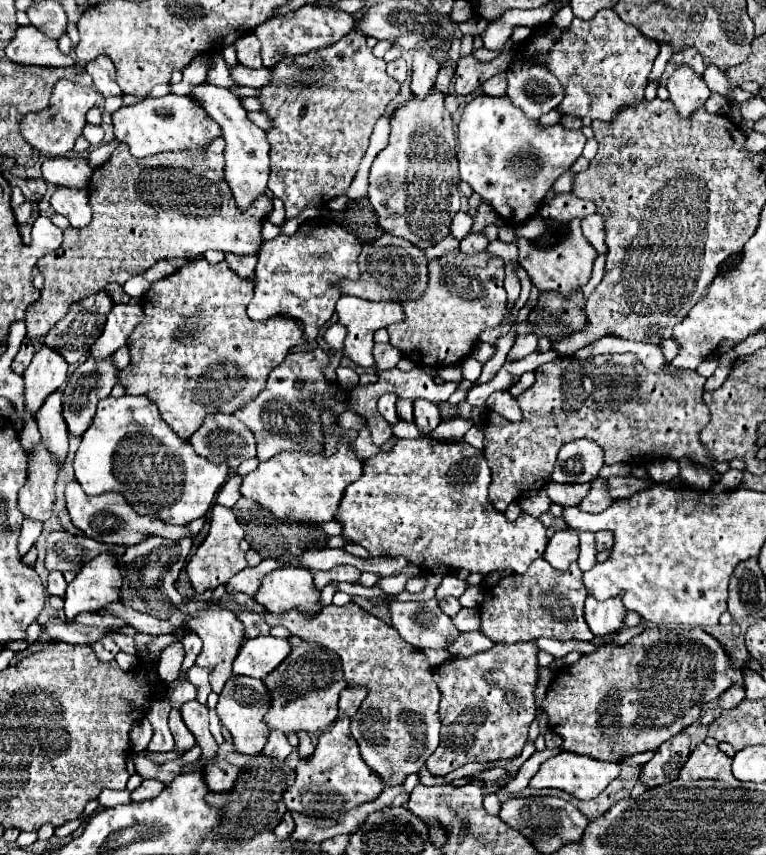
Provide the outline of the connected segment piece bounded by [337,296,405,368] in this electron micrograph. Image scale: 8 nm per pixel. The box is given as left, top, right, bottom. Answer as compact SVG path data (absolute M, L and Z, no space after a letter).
M341 296L337 302L337 316L339 322L347 326L349 334L345 338L345 356L355 362L355 366L367 366L375 368L373 357L373 334L379 328L387 328L389 324L403 322L405 312L397 302L369 302L355 296Z

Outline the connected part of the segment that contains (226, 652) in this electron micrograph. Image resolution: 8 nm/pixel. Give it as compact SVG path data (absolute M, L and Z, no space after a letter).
M219 586L213 592L213 596L209 600L195 600L195 598L187 598L185 604L179 606L179 612L185 614L185 618L189 618L189 628L203 640L203 650L197 656L197 666L201 668L211 668L211 688L215 694L221 694L229 674L231 674L231 664L233 658L237 656L237 650L241 648L243 642L243 626L241 622L235 618L233 612L219 608L219 600L226 594L226 586Z

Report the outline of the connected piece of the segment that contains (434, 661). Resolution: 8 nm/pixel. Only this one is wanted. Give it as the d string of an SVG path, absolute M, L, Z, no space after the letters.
M423 650L423 654L427 656L427 660L429 660L429 664L431 664L433 668L451 658L451 654L445 652L445 650Z

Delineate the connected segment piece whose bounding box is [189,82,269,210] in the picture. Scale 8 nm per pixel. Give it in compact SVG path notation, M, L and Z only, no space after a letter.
M197 84L191 86L189 98L197 100L207 116L211 116L221 128L223 128L223 138L225 138L225 180L229 182L233 196L237 200L237 206L241 210L247 210L255 198L265 194L267 190L267 180L269 180L269 142L265 132L255 126L247 118L247 110L241 106L241 100L229 92L227 88L219 88L213 84Z

